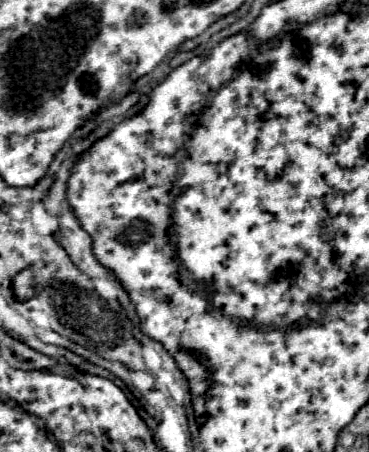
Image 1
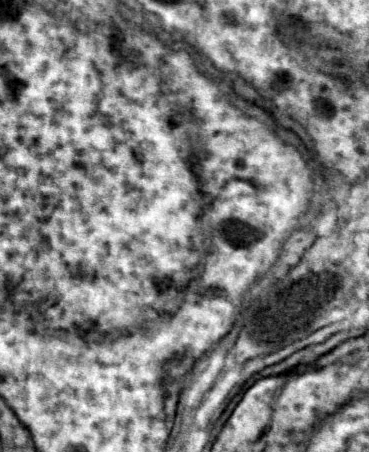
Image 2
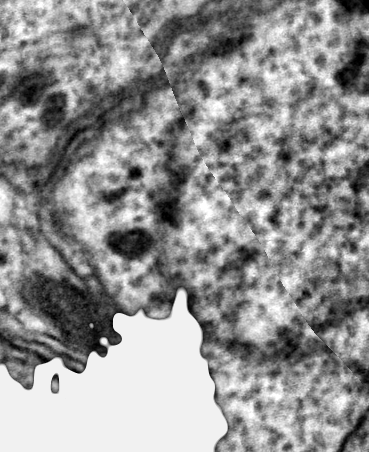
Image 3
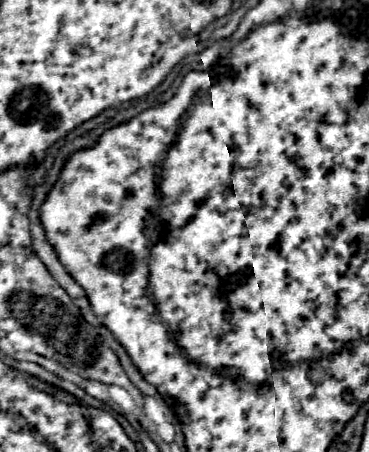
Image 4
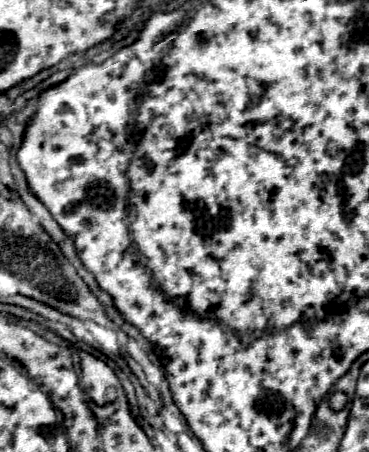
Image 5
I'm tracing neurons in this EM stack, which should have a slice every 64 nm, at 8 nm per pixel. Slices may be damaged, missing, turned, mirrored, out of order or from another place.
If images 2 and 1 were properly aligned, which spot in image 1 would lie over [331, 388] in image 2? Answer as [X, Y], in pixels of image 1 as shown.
[37, 388]

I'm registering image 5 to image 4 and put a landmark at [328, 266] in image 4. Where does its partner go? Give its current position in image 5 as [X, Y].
[318, 222]

